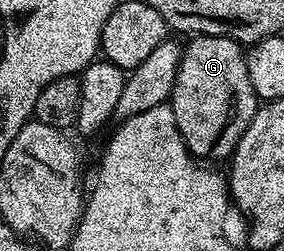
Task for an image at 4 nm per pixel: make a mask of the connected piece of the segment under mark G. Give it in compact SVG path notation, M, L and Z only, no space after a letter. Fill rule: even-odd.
M199 34L193 35L189 44L183 45L180 53L180 65L178 66L178 74L174 78L174 90L170 97L170 107L174 114L174 122L178 126L180 136L184 140L184 144L188 147L188 151L193 156L204 162L216 162L212 160L227 161L232 155L232 151L236 149L236 143L242 138L242 134L246 134L246 126L250 126L250 122L254 118L258 107L258 101L254 94L254 86L250 86L250 70L248 69L248 57L245 49L237 40L231 40L225 36L202 36Z

